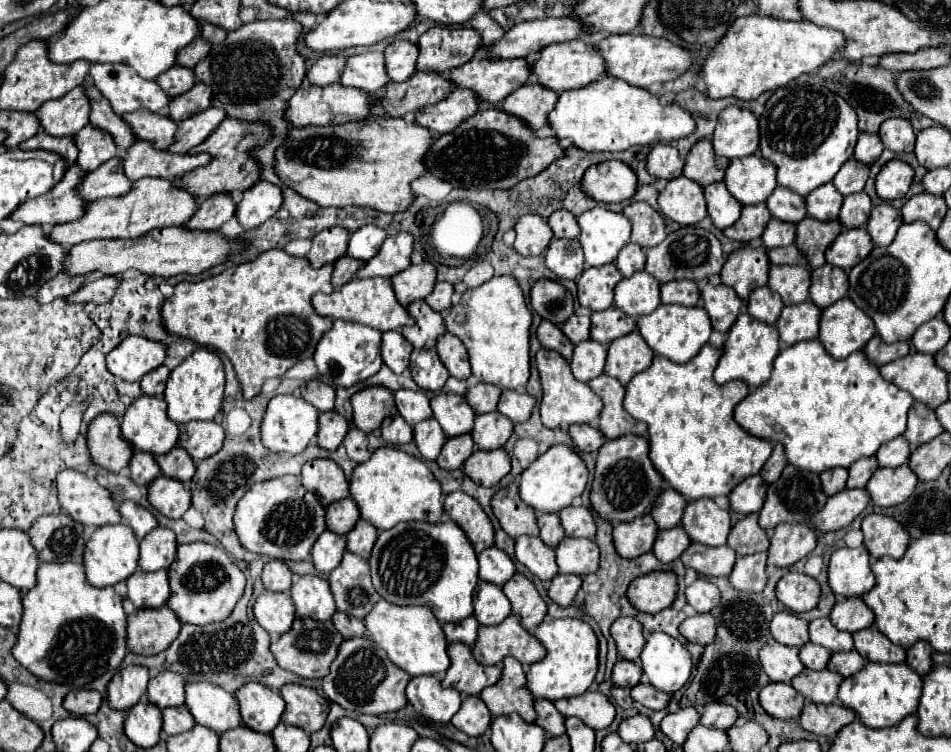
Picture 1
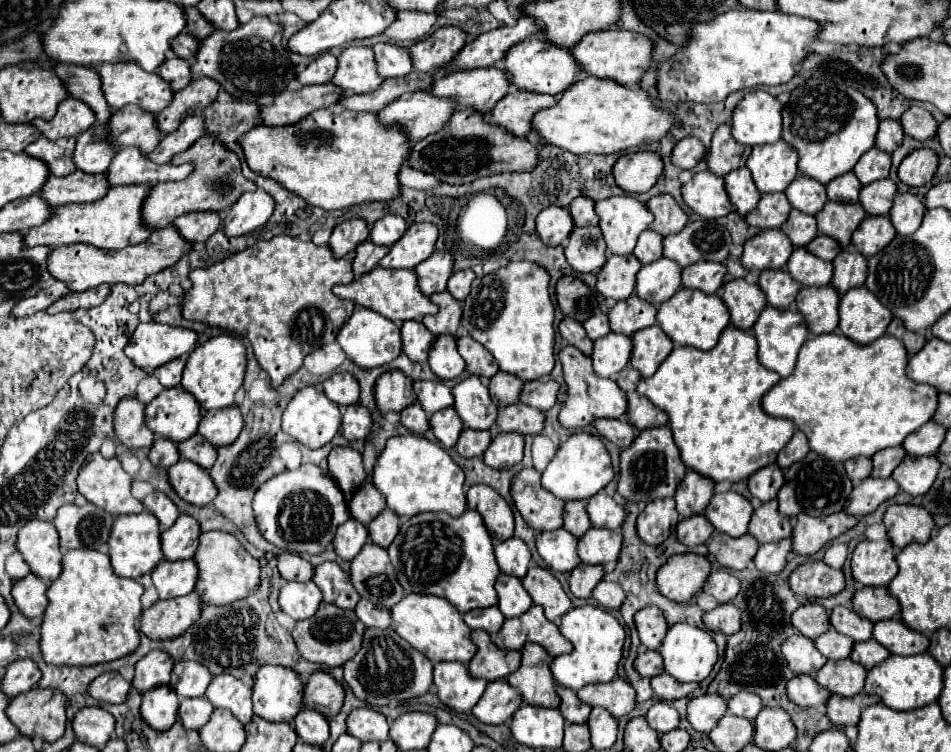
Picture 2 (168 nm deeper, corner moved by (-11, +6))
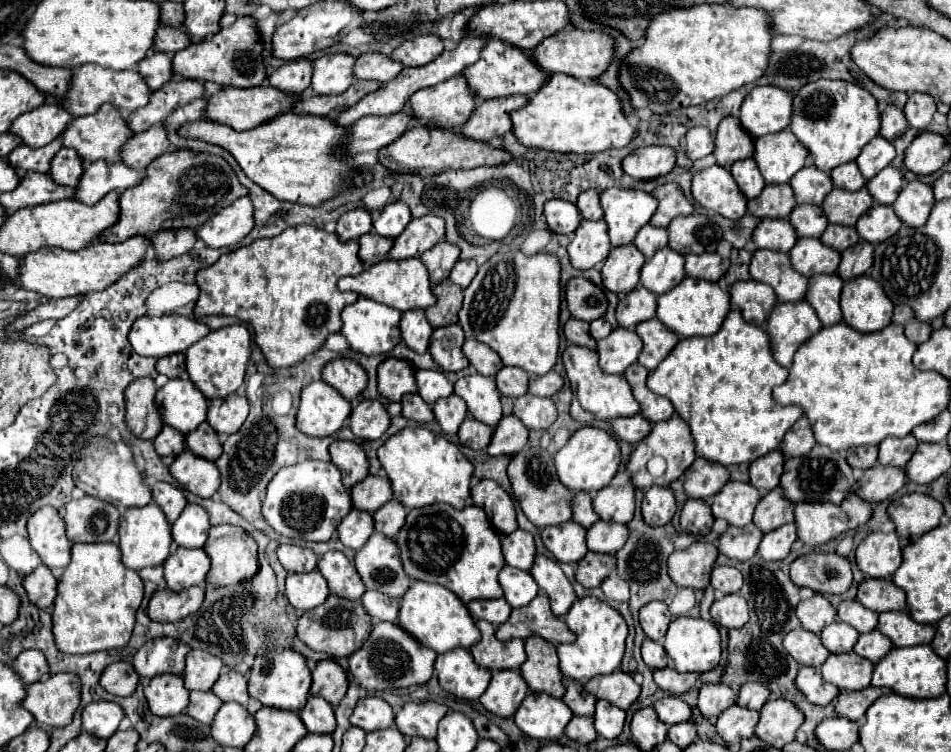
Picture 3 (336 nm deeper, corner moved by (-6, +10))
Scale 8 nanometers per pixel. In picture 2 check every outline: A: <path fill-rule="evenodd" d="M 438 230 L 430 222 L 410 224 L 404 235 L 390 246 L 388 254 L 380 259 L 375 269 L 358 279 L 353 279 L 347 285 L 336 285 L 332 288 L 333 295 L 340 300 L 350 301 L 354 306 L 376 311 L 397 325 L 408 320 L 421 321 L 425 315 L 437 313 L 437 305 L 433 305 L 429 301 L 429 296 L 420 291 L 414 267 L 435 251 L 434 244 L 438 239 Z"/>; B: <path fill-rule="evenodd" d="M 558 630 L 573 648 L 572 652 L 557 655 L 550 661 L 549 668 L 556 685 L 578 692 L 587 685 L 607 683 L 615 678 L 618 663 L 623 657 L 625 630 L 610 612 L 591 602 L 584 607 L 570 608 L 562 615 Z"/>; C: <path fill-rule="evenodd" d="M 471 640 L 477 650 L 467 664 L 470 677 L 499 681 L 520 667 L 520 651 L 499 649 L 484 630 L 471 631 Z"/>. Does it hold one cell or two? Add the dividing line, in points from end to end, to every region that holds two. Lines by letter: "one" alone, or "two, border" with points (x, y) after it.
A: two, border (378, 266), (384, 268), (410, 268), (413, 270)
B: one
C: one

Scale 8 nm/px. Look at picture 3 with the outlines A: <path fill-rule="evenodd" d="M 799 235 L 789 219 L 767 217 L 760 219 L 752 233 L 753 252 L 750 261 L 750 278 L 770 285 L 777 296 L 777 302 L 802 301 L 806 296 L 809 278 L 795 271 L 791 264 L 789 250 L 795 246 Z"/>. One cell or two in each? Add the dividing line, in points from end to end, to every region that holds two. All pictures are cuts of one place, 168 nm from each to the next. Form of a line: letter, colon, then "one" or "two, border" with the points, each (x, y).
A: two, border (754, 249), (769, 248), (788, 252)

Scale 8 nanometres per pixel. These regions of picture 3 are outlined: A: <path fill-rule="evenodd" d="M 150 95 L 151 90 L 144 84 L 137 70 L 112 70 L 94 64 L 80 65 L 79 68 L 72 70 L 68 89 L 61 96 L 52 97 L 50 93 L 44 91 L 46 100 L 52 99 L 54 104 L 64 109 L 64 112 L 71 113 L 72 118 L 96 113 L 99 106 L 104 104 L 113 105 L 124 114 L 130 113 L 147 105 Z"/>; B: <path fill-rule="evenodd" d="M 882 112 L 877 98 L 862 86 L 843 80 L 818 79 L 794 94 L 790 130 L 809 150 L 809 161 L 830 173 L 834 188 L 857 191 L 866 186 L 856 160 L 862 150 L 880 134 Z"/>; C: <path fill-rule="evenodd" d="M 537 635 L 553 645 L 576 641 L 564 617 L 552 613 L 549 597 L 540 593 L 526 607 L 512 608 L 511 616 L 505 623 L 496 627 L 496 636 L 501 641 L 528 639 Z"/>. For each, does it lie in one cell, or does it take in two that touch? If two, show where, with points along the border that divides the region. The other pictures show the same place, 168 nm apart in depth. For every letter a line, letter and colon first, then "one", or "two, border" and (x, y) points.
A: one
B: two, border (855, 160), (849, 160), (840, 164), (829, 172)
C: one

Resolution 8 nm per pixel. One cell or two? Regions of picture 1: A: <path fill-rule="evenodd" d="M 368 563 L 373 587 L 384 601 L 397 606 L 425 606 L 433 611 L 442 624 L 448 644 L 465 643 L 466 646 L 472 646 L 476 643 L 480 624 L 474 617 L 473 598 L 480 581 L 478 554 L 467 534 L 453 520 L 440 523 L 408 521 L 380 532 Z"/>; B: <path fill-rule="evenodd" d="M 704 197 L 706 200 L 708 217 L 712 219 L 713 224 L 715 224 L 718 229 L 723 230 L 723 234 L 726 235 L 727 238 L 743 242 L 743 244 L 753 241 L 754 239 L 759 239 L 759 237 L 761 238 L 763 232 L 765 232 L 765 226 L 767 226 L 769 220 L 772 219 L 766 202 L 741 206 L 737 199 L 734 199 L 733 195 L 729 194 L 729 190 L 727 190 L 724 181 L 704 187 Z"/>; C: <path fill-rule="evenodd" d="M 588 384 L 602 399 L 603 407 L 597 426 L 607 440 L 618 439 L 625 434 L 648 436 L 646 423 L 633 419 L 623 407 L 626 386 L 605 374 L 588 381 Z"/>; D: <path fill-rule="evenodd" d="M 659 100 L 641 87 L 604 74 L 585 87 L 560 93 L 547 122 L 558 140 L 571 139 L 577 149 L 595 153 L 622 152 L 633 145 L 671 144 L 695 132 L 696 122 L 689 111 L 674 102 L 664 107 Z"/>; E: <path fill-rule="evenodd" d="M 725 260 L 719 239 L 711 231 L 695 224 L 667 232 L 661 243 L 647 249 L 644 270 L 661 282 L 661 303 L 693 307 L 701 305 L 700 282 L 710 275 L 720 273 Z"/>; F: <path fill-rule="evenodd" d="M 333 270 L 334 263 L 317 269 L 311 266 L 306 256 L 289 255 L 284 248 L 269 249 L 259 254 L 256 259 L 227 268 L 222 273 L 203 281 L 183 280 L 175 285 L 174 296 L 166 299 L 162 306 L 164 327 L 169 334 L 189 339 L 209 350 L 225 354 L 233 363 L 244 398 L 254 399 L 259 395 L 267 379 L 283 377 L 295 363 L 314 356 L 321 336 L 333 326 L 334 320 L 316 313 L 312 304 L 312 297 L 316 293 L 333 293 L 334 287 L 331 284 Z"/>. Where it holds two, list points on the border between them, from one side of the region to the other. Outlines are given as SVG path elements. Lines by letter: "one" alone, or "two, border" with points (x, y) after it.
A: two, border (473, 616), (471, 615), (457, 622), (445, 622), (442, 624)
B: two, border (742, 206), (736, 221), (723, 230)
C: one
D: one
E: two, border (699, 282), (694, 279), (678, 278), (662, 284)
F: one

